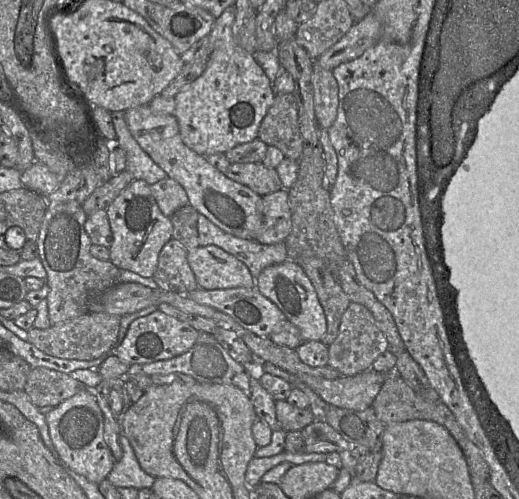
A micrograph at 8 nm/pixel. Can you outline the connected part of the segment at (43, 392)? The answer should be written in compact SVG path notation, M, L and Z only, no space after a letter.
M38 367L29 373L24 392L35 406L47 413L85 388L69 374Z

